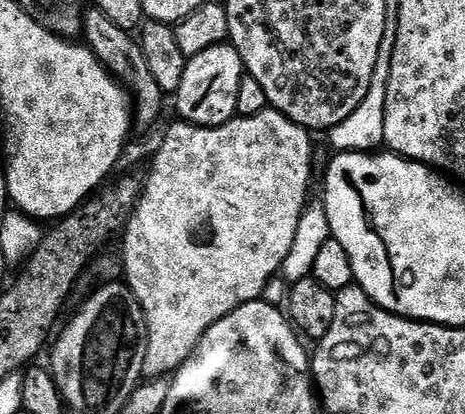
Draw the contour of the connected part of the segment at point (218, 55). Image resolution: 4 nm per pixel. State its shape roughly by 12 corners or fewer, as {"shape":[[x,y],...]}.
{"shape":[[231,42],[185,61],[175,94],[186,124],[237,116],[246,76]]}

